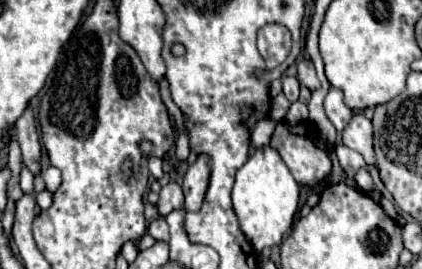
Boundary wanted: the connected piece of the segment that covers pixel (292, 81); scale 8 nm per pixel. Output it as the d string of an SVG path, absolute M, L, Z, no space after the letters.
M283 76L283 94L287 96L289 102L295 102L299 98L299 80L297 78L289 78L289 76Z

